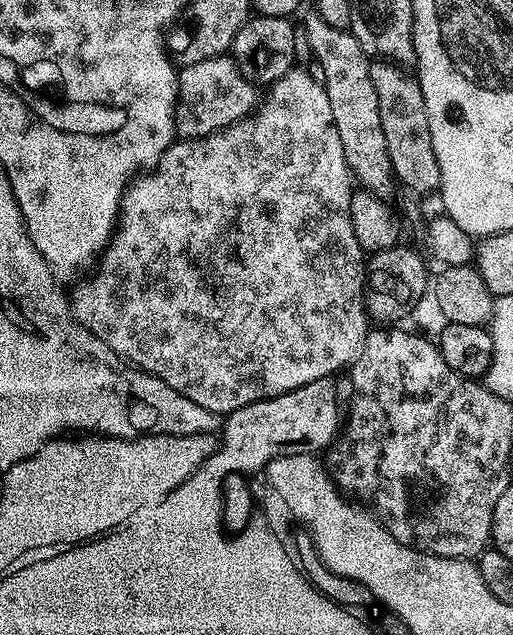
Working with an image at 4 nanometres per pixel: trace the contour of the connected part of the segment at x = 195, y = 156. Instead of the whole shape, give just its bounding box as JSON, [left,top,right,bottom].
[69,68,369,416]

